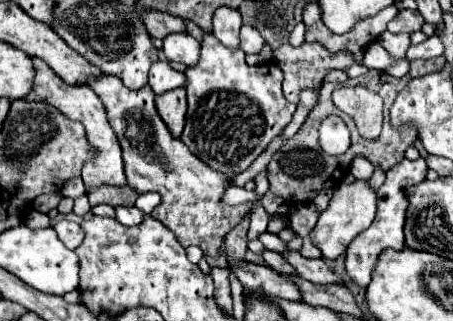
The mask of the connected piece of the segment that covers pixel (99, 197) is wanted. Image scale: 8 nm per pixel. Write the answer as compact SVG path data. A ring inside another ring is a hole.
M100 186L98 190L90 192L90 204L110 204L110 206L132 206L138 198L136 190L130 190L130 186Z

